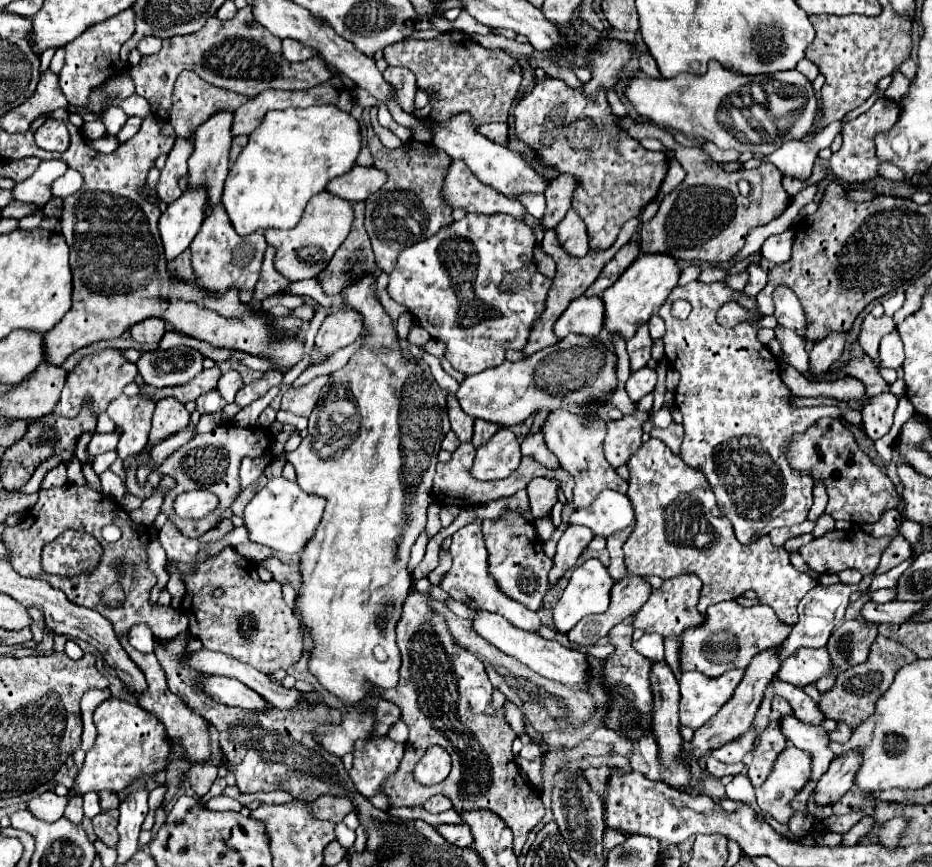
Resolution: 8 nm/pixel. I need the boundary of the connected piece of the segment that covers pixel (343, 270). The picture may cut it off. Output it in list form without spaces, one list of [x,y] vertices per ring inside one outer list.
[[[355,203],[353,209],[355,209],[355,221],[349,237],[335,251],[331,263],[315,277],[327,295],[339,295],[349,285],[363,279],[365,275],[377,273],[373,249],[371,249],[367,231],[363,227],[365,205]]]

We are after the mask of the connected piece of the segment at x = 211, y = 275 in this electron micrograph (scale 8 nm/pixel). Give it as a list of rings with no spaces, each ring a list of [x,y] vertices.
[[[219,203],[213,207],[211,215],[201,225],[201,231],[191,243],[193,251],[193,269],[197,273],[197,285],[211,289],[211,291],[223,291],[231,285],[241,289],[241,299],[249,301],[253,297],[255,283],[259,279],[259,267],[263,261],[263,253],[267,249],[263,231],[255,231],[247,237],[241,237],[235,227],[231,225],[225,207]]]

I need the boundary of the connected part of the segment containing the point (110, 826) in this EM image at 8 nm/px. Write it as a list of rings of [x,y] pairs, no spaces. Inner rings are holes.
[[[113,809],[113,811],[101,811],[95,819],[93,819],[93,829],[97,833],[97,837],[107,845],[107,847],[113,847],[117,845],[119,841],[119,835],[115,831],[115,825],[117,825],[117,817],[119,817],[119,809]]]

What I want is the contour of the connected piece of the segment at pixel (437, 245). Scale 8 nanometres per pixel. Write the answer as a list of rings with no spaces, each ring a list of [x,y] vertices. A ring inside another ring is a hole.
[[[467,215],[463,217],[461,221],[453,221],[451,225],[443,227],[439,233],[435,233],[433,237],[421,241],[421,243],[415,243],[411,245],[407,251],[403,251],[403,255],[399,255],[397,259],[397,265],[395,269],[389,273],[389,285],[387,285],[387,291],[391,295],[391,299],[395,299],[397,303],[409,307],[409,311],[415,315],[417,323],[429,331],[429,335],[437,341],[443,341],[445,343],[445,359],[461,373],[465,375],[473,375],[473,373],[479,373],[483,369],[489,369],[489,367],[497,367],[499,363],[505,361],[505,351],[507,349],[517,349],[517,351],[523,351],[525,345],[527,345],[527,339],[529,339],[529,333],[535,325],[535,321],[539,319],[539,315],[543,313],[545,309],[545,303],[547,303],[547,293],[551,289],[551,283],[553,279],[545,277],[535,261],[533,261],[533,247],[535,247],[535,235],[531,231],[531,227],[527,227],[525,223],[515,223],[515,219],[507,219],[507,215]]]

